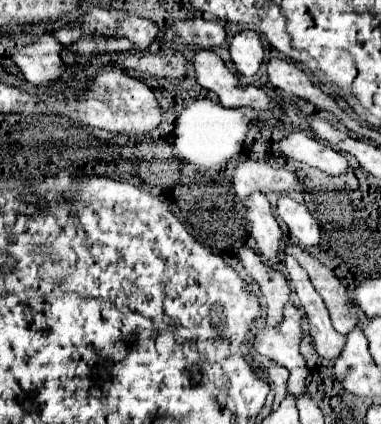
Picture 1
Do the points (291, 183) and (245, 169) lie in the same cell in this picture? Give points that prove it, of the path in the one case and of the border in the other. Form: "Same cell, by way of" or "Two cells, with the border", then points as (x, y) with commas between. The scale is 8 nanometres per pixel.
Same cell, by way of (286, 185)

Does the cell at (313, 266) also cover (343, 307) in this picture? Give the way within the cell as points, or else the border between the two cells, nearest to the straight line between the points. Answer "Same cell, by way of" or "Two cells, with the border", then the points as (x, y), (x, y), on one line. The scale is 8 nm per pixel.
Same cell, by way of (332, 285)

